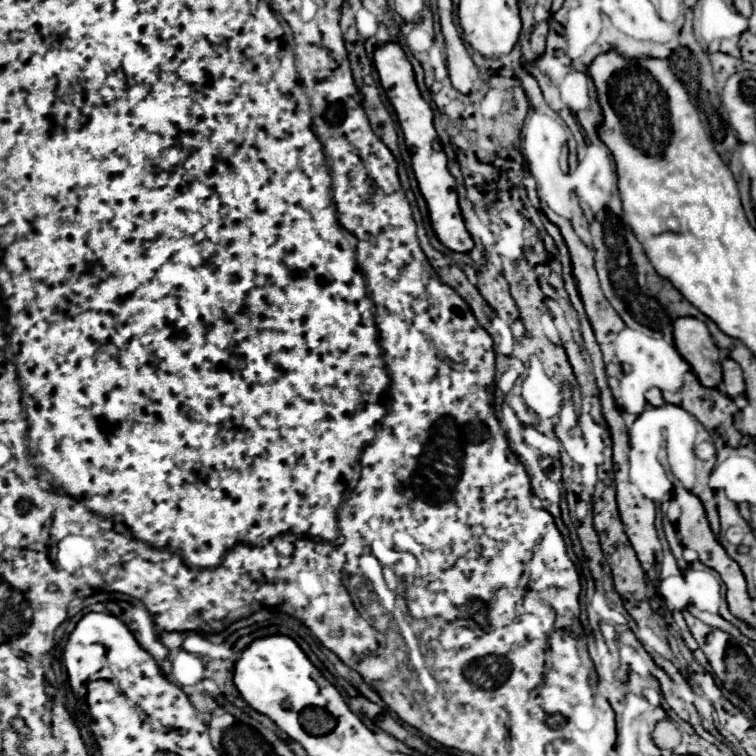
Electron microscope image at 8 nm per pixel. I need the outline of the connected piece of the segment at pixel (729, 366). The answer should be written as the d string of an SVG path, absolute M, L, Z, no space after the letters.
M726 357L722 361L722 371L724 371L724 393L728 397L738 397L746 393L746 385L744 385L744 377L742 377L742 369L736 361L732 361L730 357Z

